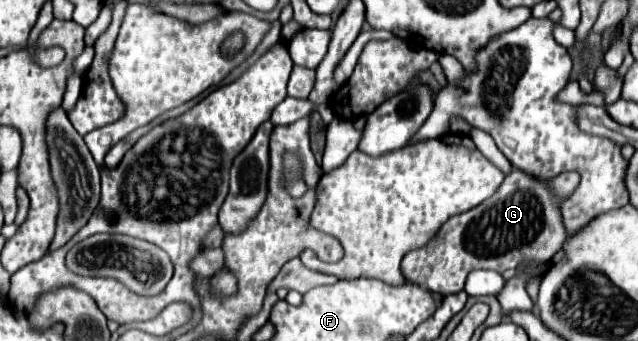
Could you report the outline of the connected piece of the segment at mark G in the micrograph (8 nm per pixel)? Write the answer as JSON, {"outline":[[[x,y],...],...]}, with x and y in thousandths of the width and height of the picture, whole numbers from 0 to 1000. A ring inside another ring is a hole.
{"outline":[[[803,501],[784,554],[755,601],[705,636],[665,724],[643,736],[633,760],[633,812],[671,853],[693,865],[721,859],[730,812],[743,789],[771,789],[790,801],[824,765],[859,771],[881,730],[887,672],[878,642],[878,578],[906,548],[903,507],[884,507],[865,537],[846,537],[818,501]]]}

